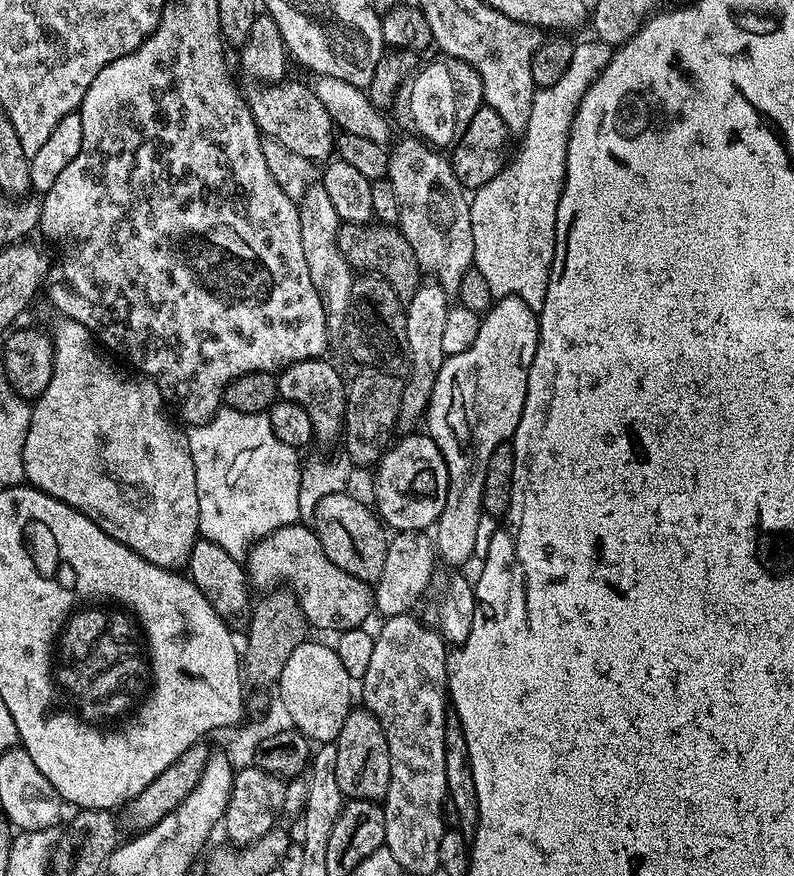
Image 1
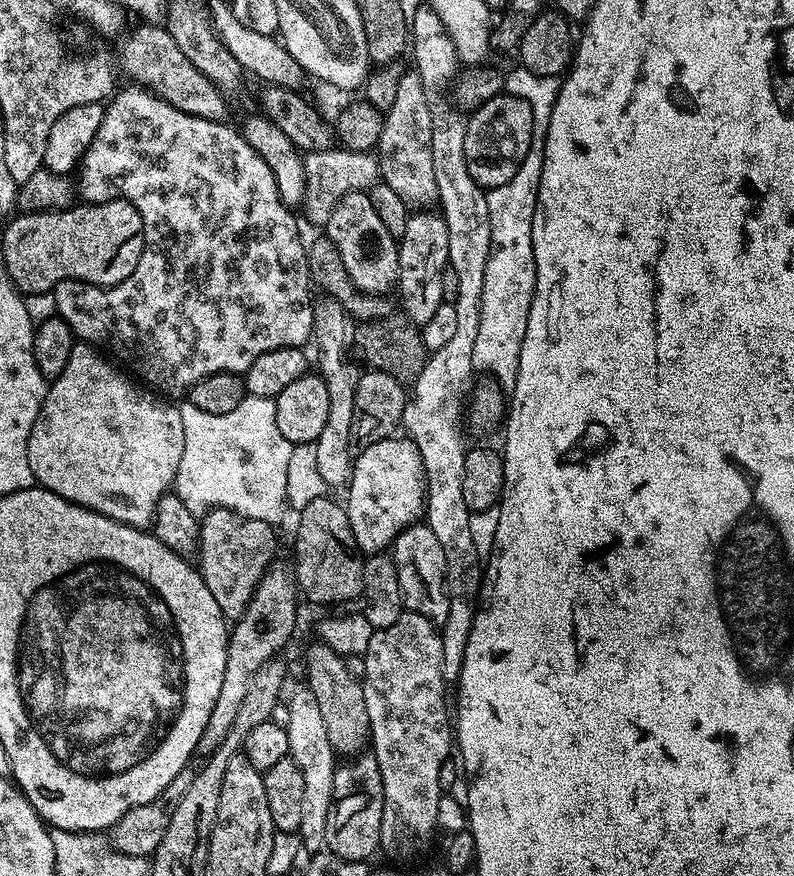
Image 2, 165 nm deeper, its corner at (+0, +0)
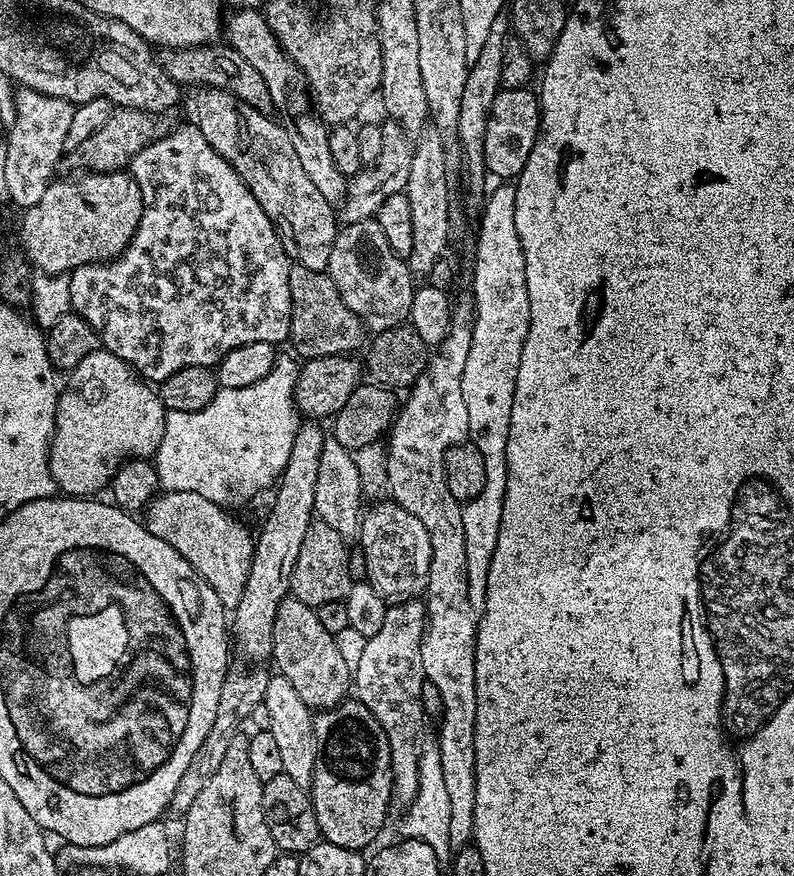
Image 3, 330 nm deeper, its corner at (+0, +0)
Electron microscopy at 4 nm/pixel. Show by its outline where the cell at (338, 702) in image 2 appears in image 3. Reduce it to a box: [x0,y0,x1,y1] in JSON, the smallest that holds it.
[271,598,354,710]

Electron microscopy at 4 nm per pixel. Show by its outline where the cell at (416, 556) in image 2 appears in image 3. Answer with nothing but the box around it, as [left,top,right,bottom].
[358,502,430,605]

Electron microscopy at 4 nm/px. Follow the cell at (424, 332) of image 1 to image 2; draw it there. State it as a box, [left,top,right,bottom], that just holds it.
[398,210,448,326]

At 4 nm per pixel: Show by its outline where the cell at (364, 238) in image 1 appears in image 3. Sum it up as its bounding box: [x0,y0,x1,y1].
[290,263,366,357]

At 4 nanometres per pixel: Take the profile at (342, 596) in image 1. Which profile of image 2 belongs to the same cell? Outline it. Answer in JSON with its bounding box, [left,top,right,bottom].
[198,508,276,622]

